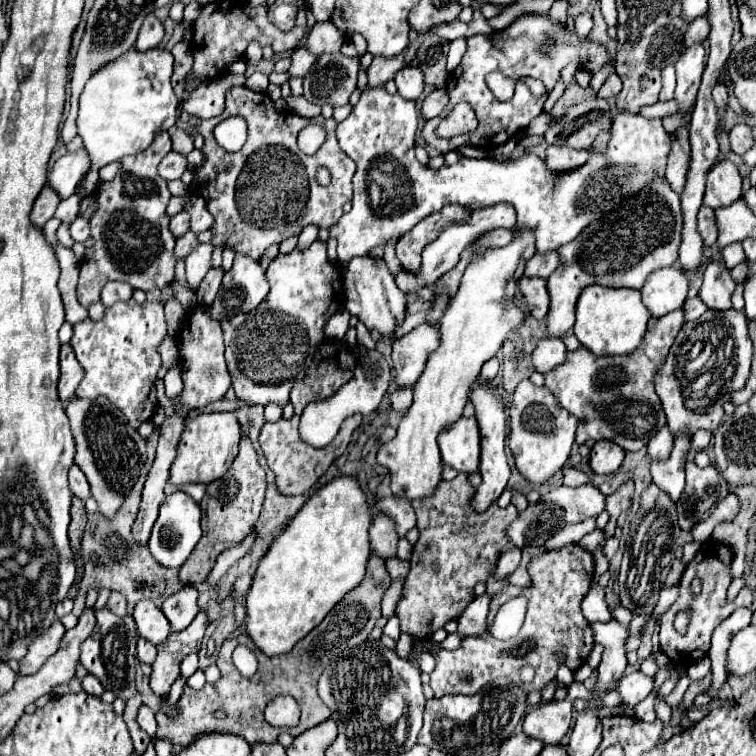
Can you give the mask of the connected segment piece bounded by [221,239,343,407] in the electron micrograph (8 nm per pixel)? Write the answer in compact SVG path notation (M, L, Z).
M317 239L303 251L293 249L287 255L277 255L275 261L267 267L267 279L271 283L271 291L267 299L257 307L257 311L253 309L249 313L239 313L221 323L225 333L225 357L237 399L255 405L269 405L277 401L281 407L285 407L289 403L289 391L297 381L305 377L315 357L317 345L321 345L325 339L325 323L343 301L343 277L339 267L327 259L325 241Z

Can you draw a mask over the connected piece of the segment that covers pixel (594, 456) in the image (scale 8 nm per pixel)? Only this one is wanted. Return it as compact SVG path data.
M597 441L589 455L589 467L595 475L611 475L623 463L625 451L613 441Z

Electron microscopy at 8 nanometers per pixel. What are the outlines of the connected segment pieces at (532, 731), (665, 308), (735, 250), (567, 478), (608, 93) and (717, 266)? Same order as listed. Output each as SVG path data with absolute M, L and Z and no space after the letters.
M549 701L549 703L537 705L525 715L523 733L539 739L543 745L557 745L571 725L571 713L573 713L573 705L569 701Z
M665 267L653 271L641 287L641 297L651 317L663 317L681 309L687 299L689 283L681 267Z
M731 243L731 245L727 245L727 247L723 249L723 261L725 261L725 265L727 265L729 269L733 269L733 267L739 265L739 263L743 263L743 261L745 261L745 253L743 253L741 243Z
M563 467L561 479L563 479L563 485L569 485L569 487L579 487L579 485L591 483L591 479L577 467Z
M611 75L611 77L607 77L607 81L603 83L603 87L599 89L599 97L603 97L603 99L615 97L619 91L621 91L621 81L619 81L617 75Z
M711 261L705 267L705 277L703 277L703 285L699 291L701 301L705 301L705 305L709 309L715 311L727 311L731 309L731 293L735 291L735 283L731 279L731 271L719 263L719 261Z

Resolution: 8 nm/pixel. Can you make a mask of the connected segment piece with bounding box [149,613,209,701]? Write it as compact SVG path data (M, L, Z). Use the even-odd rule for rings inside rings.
M197 613L197 617L193 619L193 623L187 629L183 629L179 633L171 633L167 637L167 641L157 647L157 657L151 665L153 671L149 677L149 685L161 701L165 701L169 697L169 689L171 689L173 681L179 677L181 659L185 655L201 649L201 639L205 635L207 625L209 625L209 621L207 621L205 613Z

